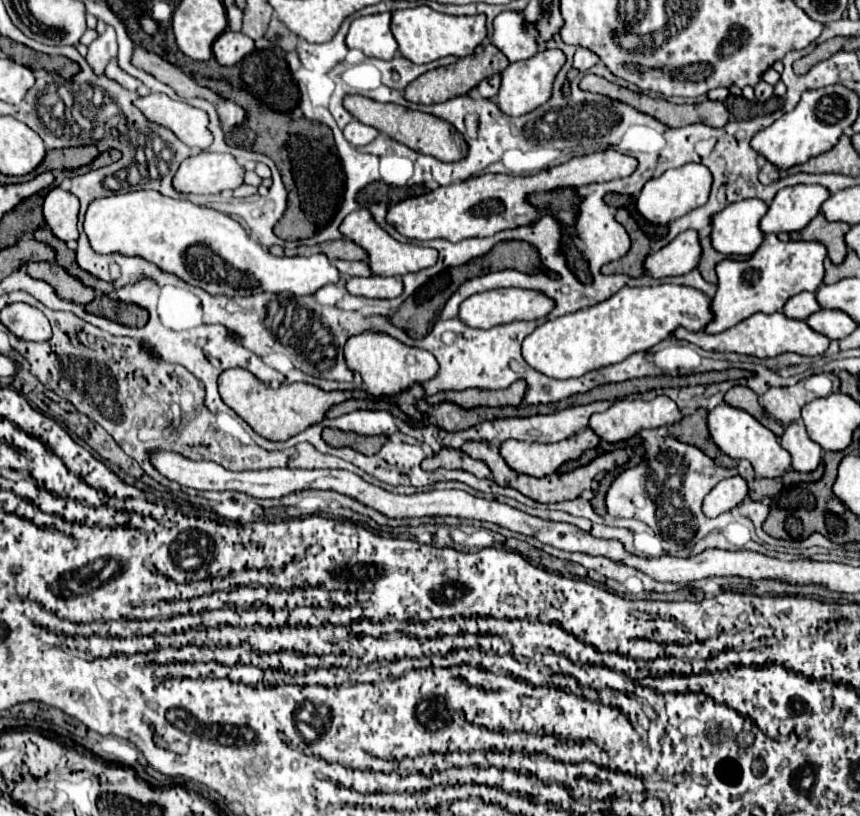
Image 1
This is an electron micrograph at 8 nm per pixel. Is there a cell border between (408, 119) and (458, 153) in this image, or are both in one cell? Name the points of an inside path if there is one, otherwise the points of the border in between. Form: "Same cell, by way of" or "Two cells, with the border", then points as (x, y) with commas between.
Same cell, by way of (430, 134)

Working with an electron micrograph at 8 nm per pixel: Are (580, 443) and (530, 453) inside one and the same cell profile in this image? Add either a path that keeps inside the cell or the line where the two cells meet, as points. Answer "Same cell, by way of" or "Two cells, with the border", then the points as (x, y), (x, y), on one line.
Same cell, by way of (556, 449)

